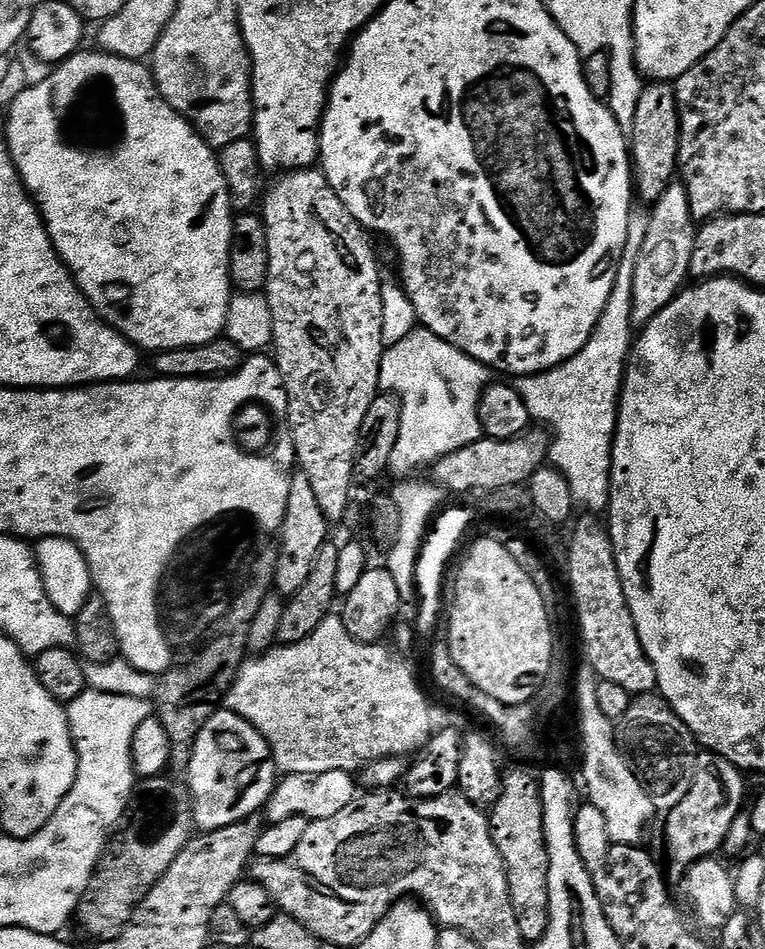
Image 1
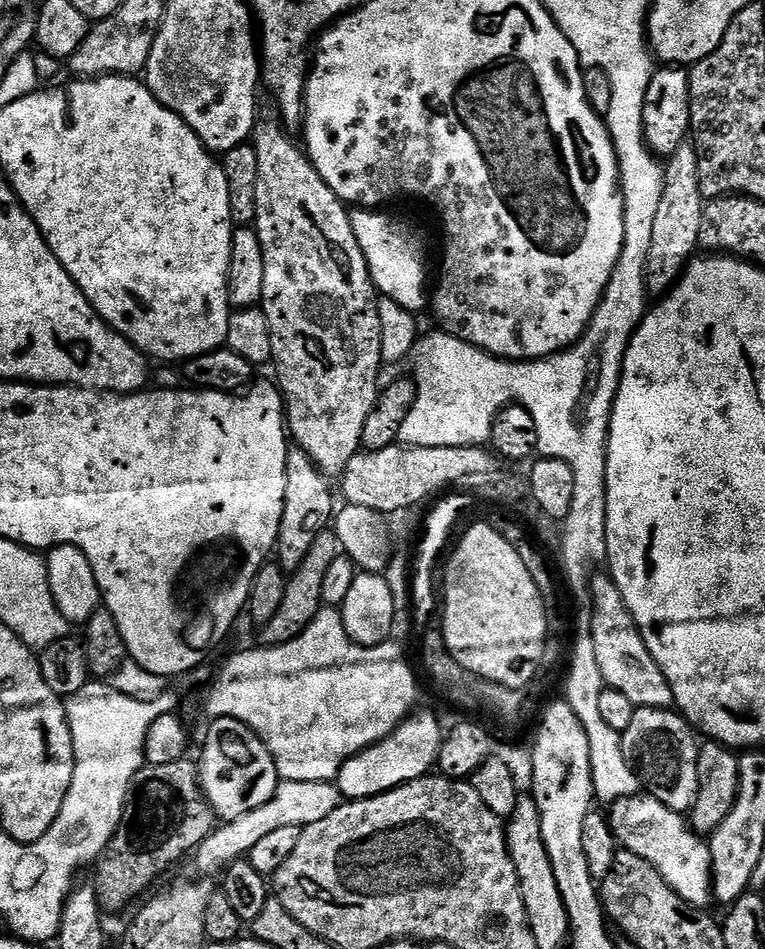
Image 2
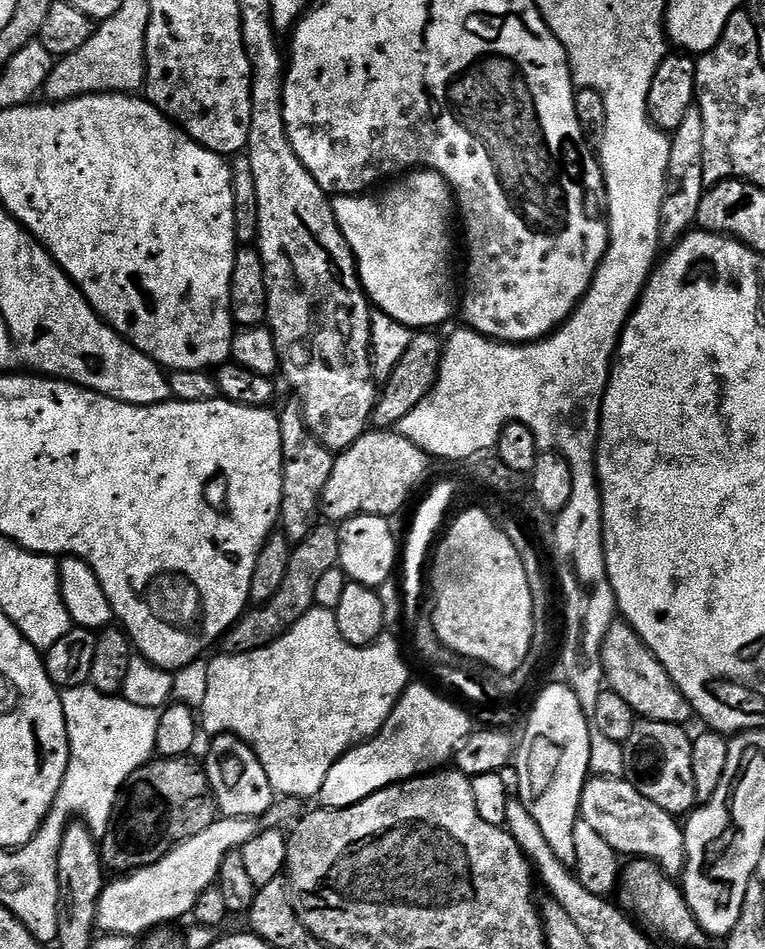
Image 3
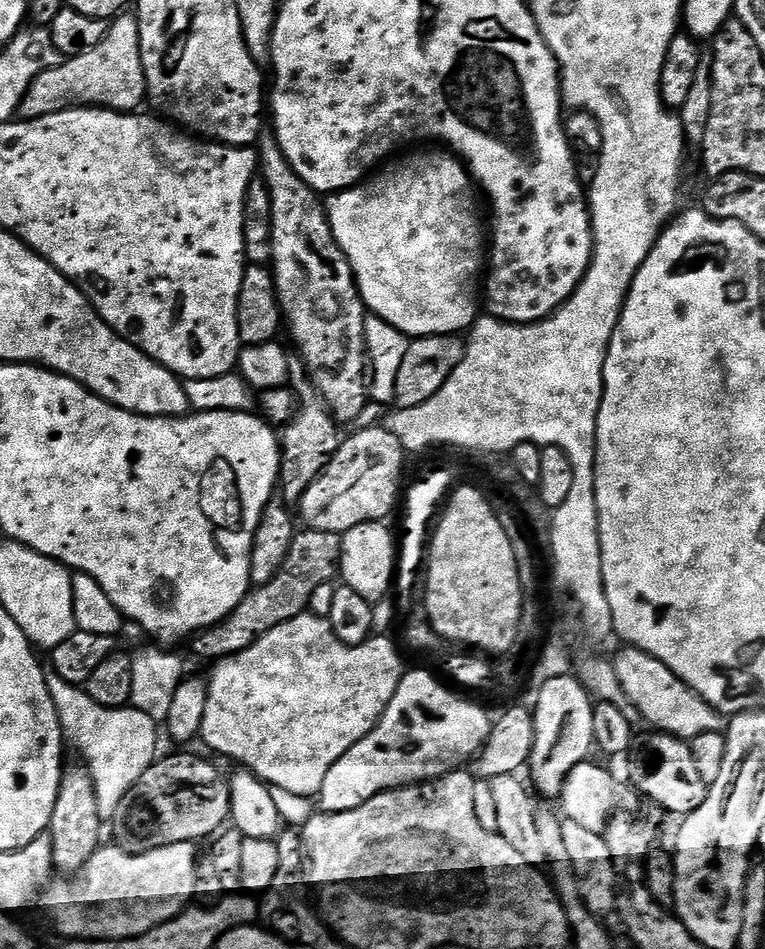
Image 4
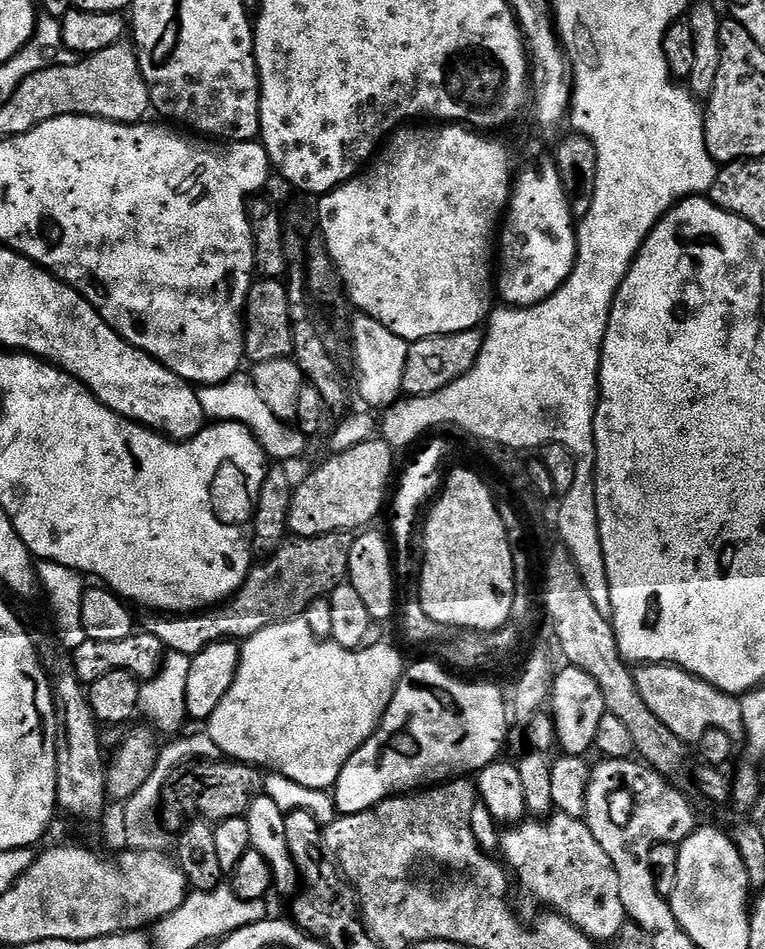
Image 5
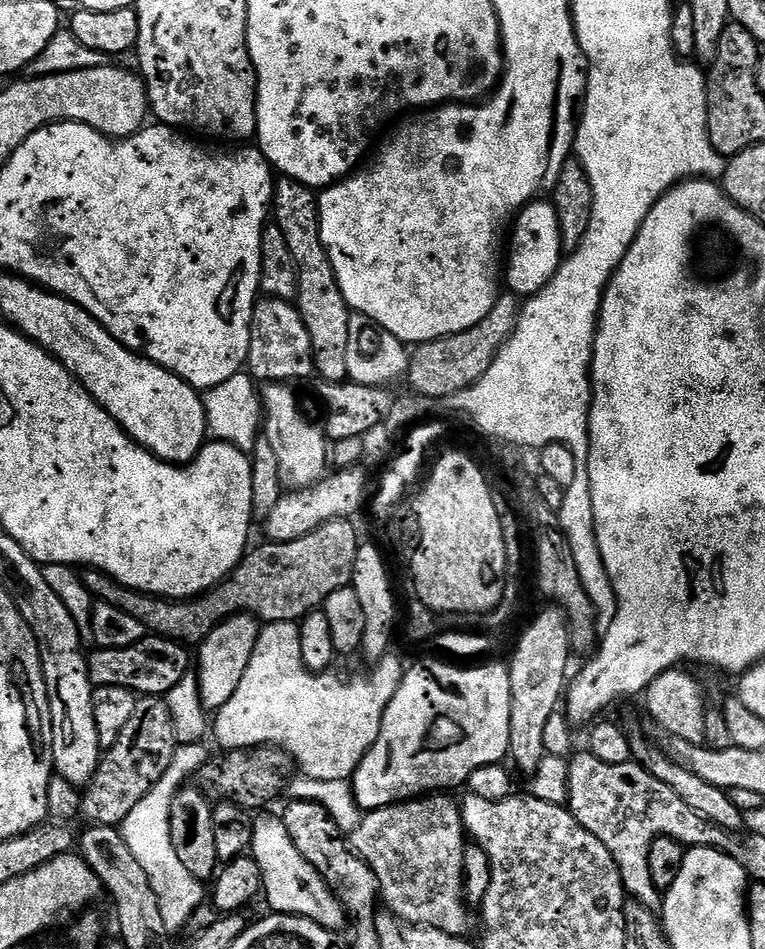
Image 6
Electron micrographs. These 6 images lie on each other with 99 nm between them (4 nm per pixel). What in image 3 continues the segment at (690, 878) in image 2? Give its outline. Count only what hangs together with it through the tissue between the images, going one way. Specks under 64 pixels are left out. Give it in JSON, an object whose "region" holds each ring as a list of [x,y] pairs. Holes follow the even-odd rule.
{"region":[[[592,778],[584,785],[580,814],[617,854],[653,860],[669,874],[684,871],[684,829],[673,813],[654,806],[627,778]]]}

